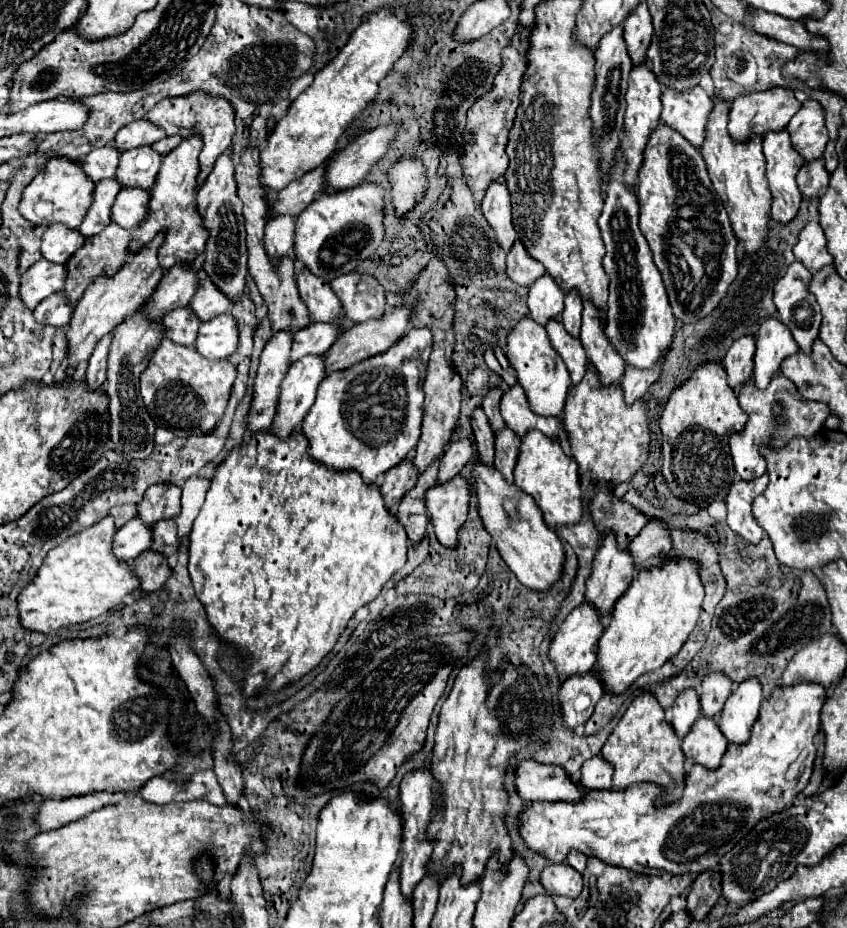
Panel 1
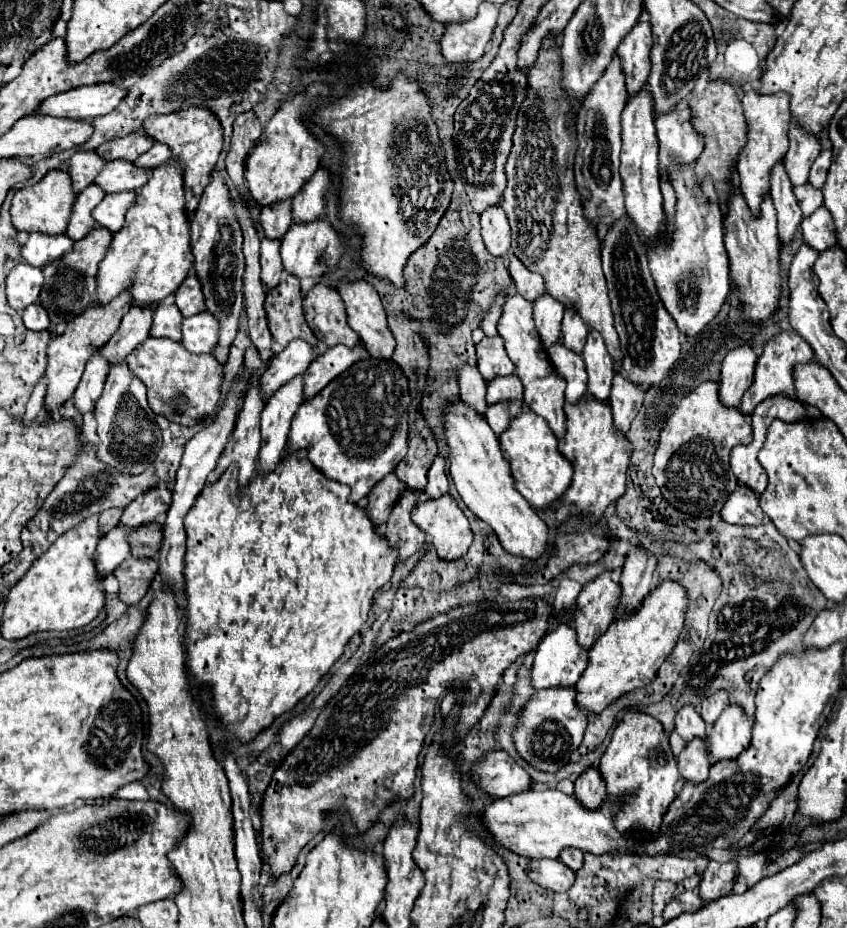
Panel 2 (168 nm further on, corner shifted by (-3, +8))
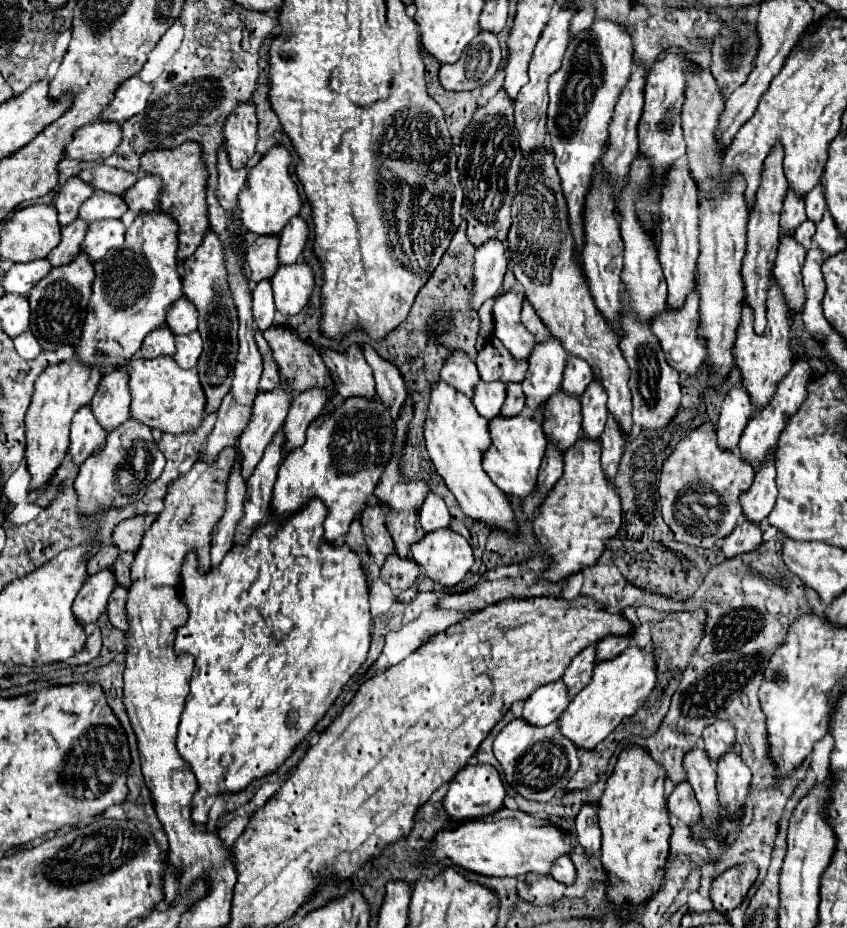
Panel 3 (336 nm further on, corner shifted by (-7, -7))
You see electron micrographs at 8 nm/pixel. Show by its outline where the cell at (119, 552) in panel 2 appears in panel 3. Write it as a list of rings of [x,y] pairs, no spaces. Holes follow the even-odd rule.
[[[103,568],[85,580],[73,604],[75,616],[79,616],[81,624],[91,624],[105,612],[107,600],[115,586],[117,586],[117,580],[115,580],[113,568]]]

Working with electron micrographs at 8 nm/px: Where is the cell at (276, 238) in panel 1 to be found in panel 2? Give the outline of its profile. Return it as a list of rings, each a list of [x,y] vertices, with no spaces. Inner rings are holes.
[[[263,239],[261,241],[261,283],[265,285],[265,291],[271,291],[281,283],[283,267],[279,257],[279,239]]]

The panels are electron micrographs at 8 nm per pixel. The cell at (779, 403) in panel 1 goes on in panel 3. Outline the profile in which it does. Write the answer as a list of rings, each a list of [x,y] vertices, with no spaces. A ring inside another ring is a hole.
[[[769,452],[749,490],[739,496],[743,514],[747,520],[765,520],[775,506],[777,486],[775,486],[775,454]]]

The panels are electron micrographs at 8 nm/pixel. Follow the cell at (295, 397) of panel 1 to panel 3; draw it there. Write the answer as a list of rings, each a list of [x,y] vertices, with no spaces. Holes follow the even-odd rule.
[[[279,430],[269,446],[265,448],[265,454],[261,462],[255,466],[255,472],[247,480],[247,504],[245,504],[245,516],[237,528],[235,542],[243,542],[247,538],[247,528],[255,528],[259,520],[267,520],[271,512],[271,498],[273,498],[273,486],[277,480],[279,466],[283,462],[283,444],[285,434]]]

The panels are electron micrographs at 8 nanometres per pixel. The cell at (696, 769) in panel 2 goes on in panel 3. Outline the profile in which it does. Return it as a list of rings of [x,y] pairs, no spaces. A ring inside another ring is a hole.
[[[685,780],[667,798],[667,808],[671,814],[675,814],[679,820],[683,820],[687,826],[691,826],[695,820],[701,818],[701,806],[695,798],[695,792],[691,784]]]

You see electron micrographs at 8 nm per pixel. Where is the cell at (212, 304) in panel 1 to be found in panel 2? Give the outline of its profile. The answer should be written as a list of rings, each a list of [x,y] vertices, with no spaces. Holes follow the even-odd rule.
[[[189,275],[187,281],[183,281],[183,285],[179,285],[179,289],[175,291],[175,305],[179,307],[183,317],[191,317],[205,309],[201,285],[195,275]]]

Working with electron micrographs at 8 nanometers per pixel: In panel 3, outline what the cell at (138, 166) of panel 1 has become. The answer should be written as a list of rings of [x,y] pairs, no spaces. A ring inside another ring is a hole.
[[[95,190],[93,196],[81,206],[79,218],[87,222],[105,220],[105,218],[121,218],[129,210],[123,194],[111,194],[111,192],[99,192]]]

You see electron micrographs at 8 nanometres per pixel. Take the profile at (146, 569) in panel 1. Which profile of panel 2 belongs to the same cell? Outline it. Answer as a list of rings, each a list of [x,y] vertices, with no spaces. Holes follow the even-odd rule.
[[[127,557],[113,573],[119,581],[119,599],[127,605],[137,605],[145,595],[149,581],[157,573],[157,561]]]

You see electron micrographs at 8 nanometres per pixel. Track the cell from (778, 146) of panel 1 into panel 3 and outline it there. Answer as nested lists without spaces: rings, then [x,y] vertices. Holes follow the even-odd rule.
[[[783,234],[779,238],[779,252],[775,258],[773,274],[783,288],[787,306],[791,312],[801,312],[803,308],[803,284],[801,268],[805,262],[807,250],[795,240],[793,234]]]

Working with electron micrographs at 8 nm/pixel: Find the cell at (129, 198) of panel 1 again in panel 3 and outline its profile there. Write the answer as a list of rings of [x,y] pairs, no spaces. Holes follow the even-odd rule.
[[[119,218],[97,220],[89,224],[87,236],[83,240],[83,252],[89,254],[93,262],[97,262],[109,250],[121,248],[123,244],[125,244],[125,226]]]

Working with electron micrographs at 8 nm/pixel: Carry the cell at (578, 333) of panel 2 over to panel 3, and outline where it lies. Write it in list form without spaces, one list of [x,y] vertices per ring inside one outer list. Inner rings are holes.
[[[577,356],[567,358],[567,366],[563,372],[563,390],[569,394],[583,394],[587,384],[593,380],[593,368]]]

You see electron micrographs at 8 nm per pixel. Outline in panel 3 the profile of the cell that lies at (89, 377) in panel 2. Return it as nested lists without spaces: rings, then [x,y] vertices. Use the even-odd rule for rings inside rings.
[[[89,404],[83,406],[73,416],[69,456],[73,458],[73,462],[83,464],[83,460],[103,444],[103,440],[105,440],[105,430],[95,420],[95,414],[91,412]]]

